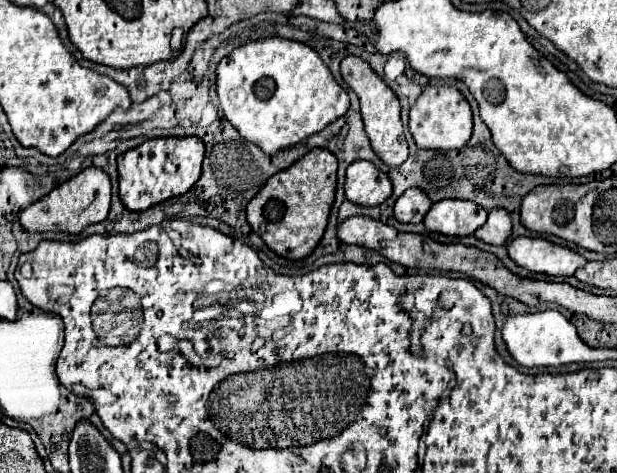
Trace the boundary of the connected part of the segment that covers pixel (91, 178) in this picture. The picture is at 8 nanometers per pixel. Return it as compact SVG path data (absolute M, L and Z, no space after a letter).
M85 168L77 176L65 180L61 186L53 188L51 194L45 198L37 200L29 208L25 208L19 214L19 222L27 232L69 232L69 234L79 234L83 232L89 224L103 222L109 214L109 202L111 202L111 180L109 174L101 168Z

